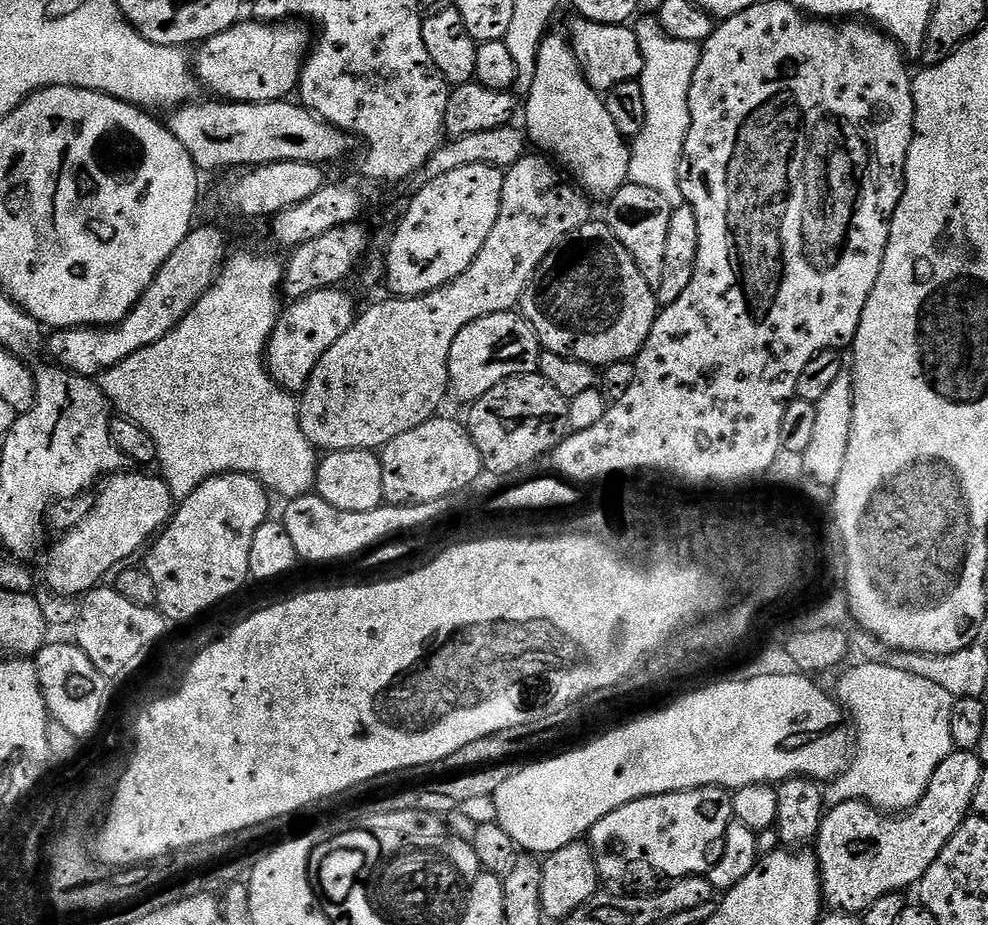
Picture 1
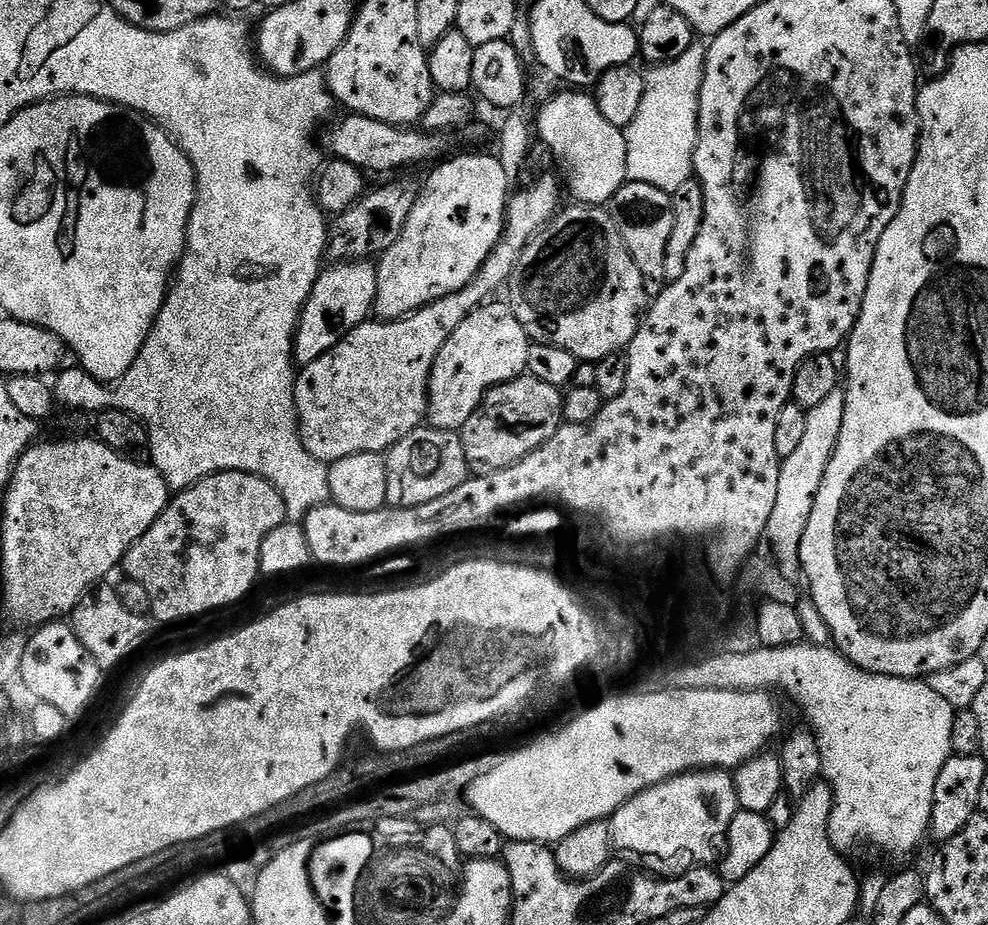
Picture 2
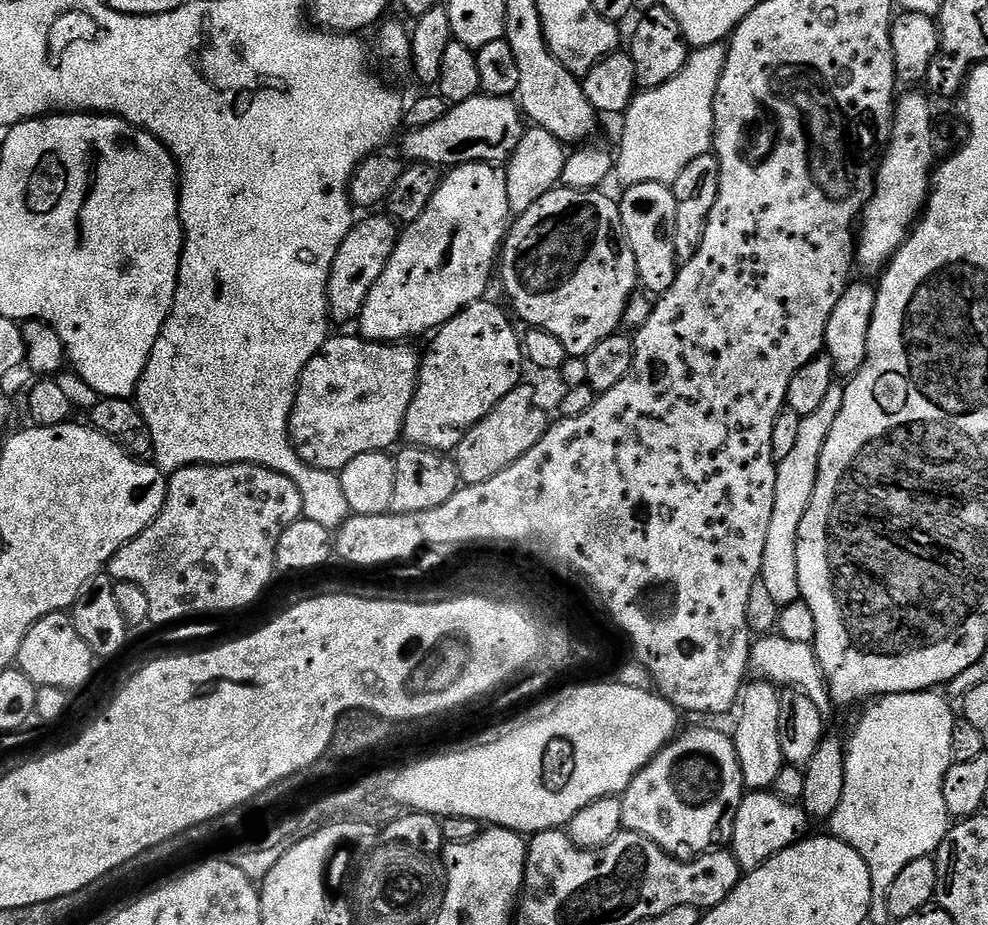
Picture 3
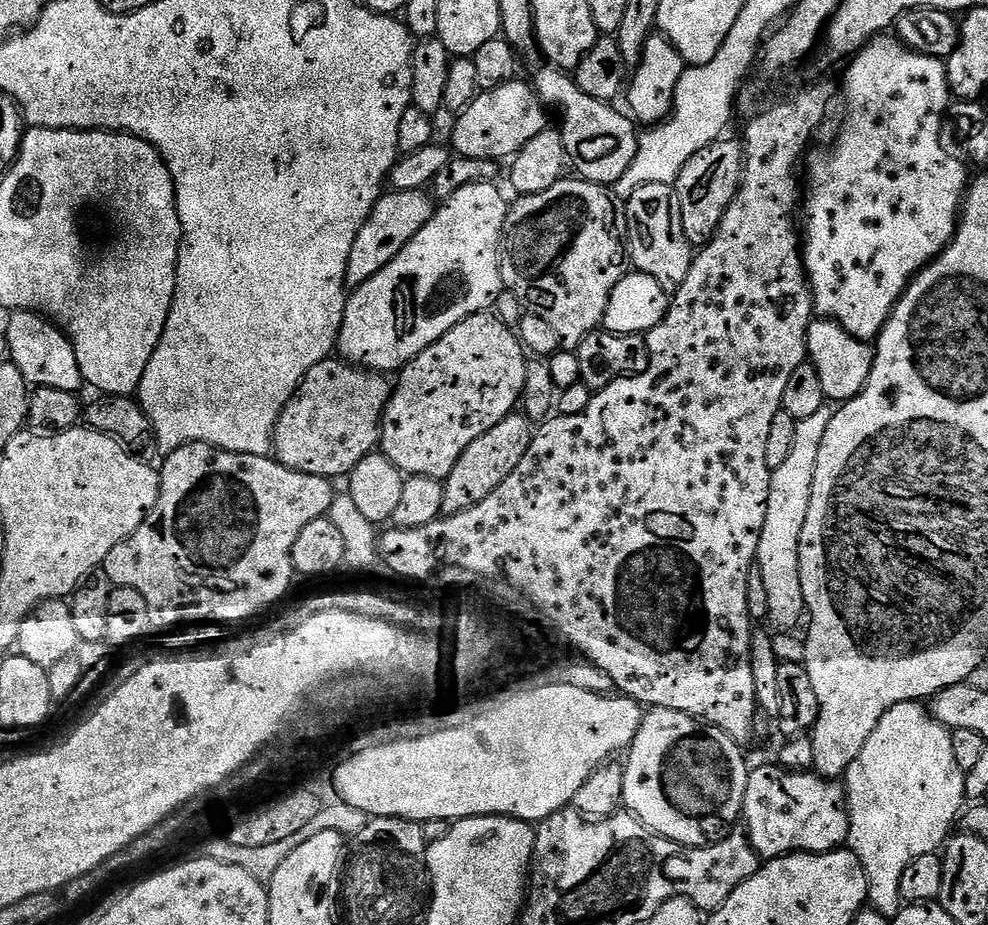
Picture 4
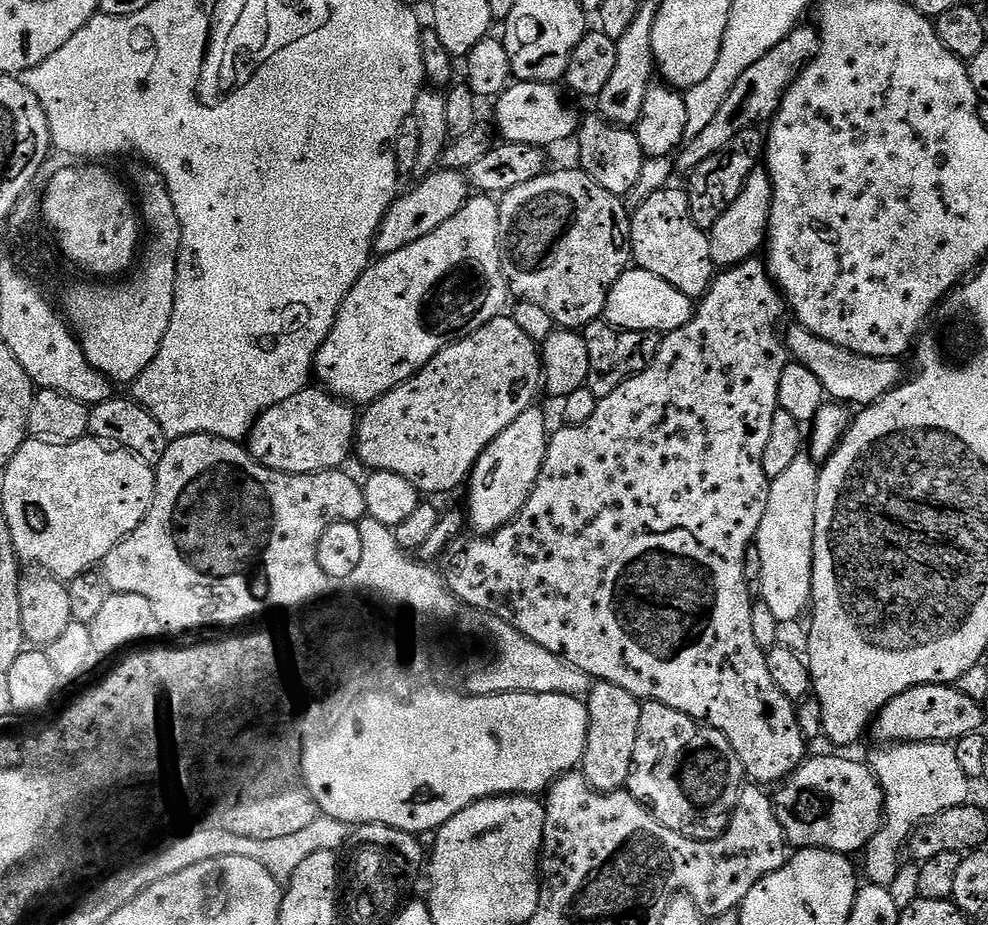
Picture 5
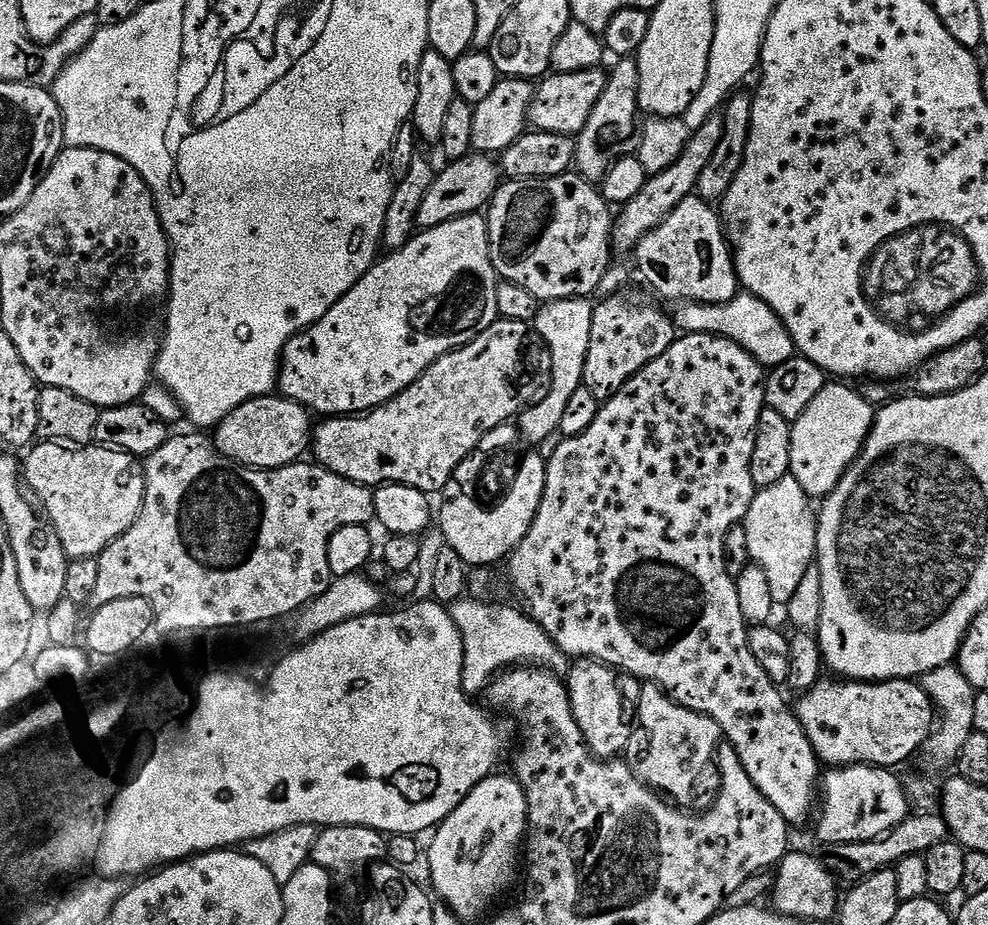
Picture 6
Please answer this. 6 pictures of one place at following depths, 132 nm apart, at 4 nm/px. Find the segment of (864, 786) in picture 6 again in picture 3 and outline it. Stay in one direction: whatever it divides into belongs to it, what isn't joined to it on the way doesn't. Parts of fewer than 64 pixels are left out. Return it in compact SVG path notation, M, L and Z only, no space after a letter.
M749 791L738 806L736 819L731 821L732 857L740 863L745 873L753 872L755 868L763 866L767 860L774 858L782 850L794 846L809 835L810 817L800 804L787 804L779 800L776 793Z

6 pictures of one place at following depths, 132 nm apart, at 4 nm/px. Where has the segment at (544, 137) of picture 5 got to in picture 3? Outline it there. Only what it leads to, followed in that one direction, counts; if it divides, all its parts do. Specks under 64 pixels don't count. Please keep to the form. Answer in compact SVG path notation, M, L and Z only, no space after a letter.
M481 94L461 104L451 105L447 114L431 126L405 131L403 159L437 166L496 164L509 159L524 136L525 129L525 117L515 99Z

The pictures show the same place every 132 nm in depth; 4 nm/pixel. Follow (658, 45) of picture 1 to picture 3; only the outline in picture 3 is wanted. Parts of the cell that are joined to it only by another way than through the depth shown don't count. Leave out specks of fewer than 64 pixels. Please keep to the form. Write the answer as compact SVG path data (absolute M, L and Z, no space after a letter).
M724 44L689 51L686 66L670 82L637 91L628 111L623 113L620 153L614 156L614 176L621 180L621 185L654 182L671 186L694 158L713 151L714 94L718 94L718 78L722 78L727 53Z

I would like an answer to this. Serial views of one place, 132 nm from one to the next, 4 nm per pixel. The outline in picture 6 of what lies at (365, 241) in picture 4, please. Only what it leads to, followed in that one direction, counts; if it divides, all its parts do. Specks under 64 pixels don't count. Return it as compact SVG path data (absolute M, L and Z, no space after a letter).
M469 154L443 166L444 169L441 167L437 171L436 181L430 186L430 190L426 190L426 198L422 198L422 206L418 206L417 229L433 228L442 222L471 216L487 209L492 203L492 195L502 183L499 163L488 154Z

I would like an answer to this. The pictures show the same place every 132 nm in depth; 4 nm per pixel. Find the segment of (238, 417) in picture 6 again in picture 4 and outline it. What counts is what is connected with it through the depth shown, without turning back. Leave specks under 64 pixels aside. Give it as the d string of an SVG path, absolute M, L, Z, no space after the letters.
M329 358L318 362L318 366L314 366L310 370L310 374L306 374L306 378L302 378L300 387L292 401L282 410L282 414L276 423L276 432L272 435L272 446L274 449L274 458L282 466L286 466L295 472L302 474L314 474L315 476L327 476L329 478L347 477L358 466L358 462L362 458L373 455L377 451L380 443L380 425L384 422L384 411L388 405L388 399L392 396L393 385L388 384L389 377L379 372L370 372L366 368L357 368L354 364L349 364L340 358Z

